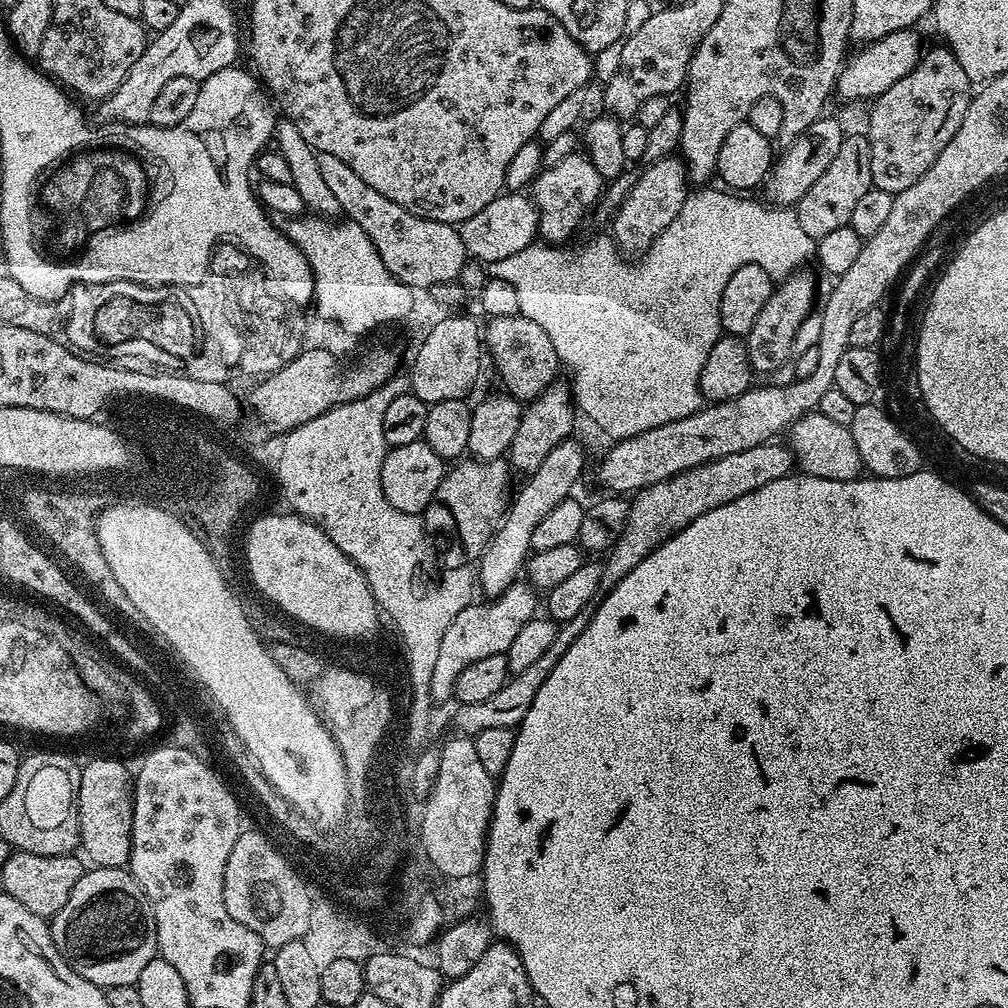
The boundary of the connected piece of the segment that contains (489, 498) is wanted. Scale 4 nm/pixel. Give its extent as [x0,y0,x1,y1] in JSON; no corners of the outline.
[422,458,510,568]

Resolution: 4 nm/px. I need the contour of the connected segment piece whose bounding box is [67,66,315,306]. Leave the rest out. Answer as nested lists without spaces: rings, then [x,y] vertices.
[[[240,67],[223,68],[210,74],[210,78],[206,78],[200,85],[194,110],[190,110],[188,117],[182,118],[178,126],[149,126],[143,132],[142,138],[148,148],[168,148],[178,153],[174,166],[182,186],[175,188],[174,194],[168,196],[168,204],[164,204],[164,208],[150,212],[150,218],[144,224],[130,226],[125,223],[114,230],[102,230],[90,237],[77,255],[75,267],[67,273],[75,283],[109,284],[129,280],[140,284],[144,280],[197,280],[200,272],[204,272],[208,244],[212,244],[212,240],[216,240],[220,232],[236,232],[236,236],[244,236],[244,244],[248,244],[248,248],[256,252],[256,256],[260,257],[268,271],[283,280],[286,295],[295,304],[308,306],[313,303],[315,280],[310,262],[288,236],[287,231],[280,229],[279,232],[272,225],[273,217],[257,199],[257,189],[253,187],[253,181],[248,181],[248,175],[253,175],[254,172],[253,161],[265,151],[267,144],[264,143],[273,139],[278,116],[265,85],[251,71],[248,73]]]

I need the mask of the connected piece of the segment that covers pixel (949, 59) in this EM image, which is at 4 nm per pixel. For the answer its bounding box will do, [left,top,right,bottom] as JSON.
[866,47,974,194]

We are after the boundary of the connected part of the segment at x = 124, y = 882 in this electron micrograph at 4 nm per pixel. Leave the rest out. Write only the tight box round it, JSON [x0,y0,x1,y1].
[50,867,158,990]

